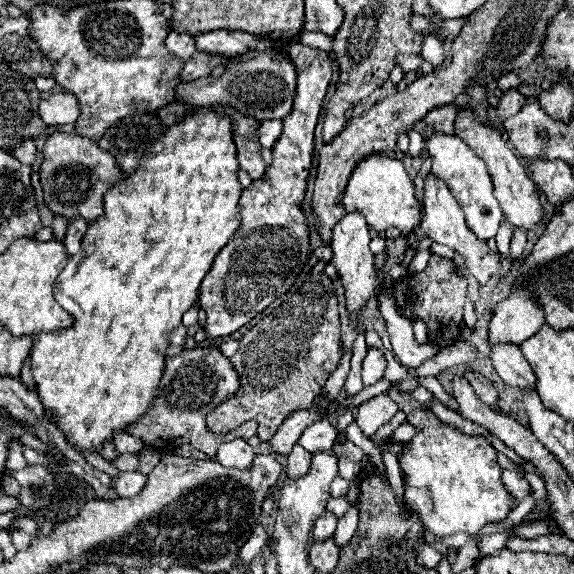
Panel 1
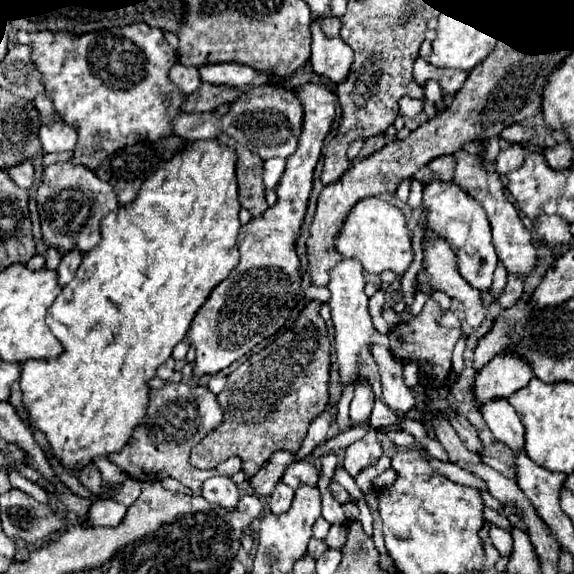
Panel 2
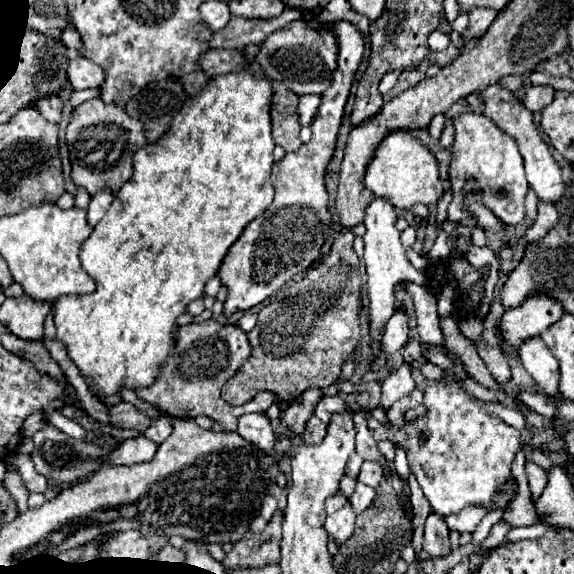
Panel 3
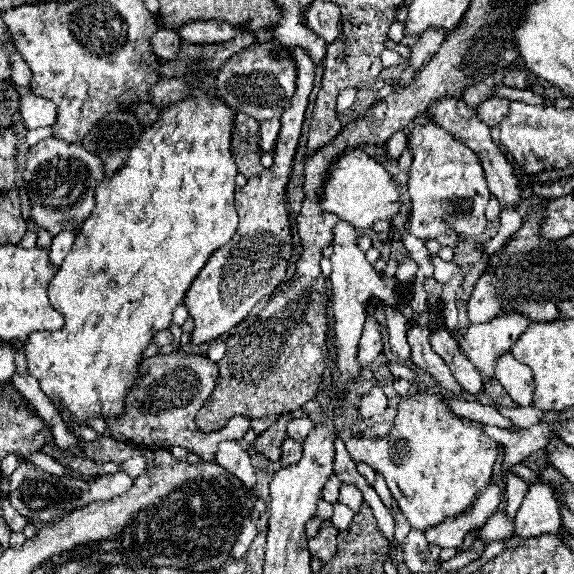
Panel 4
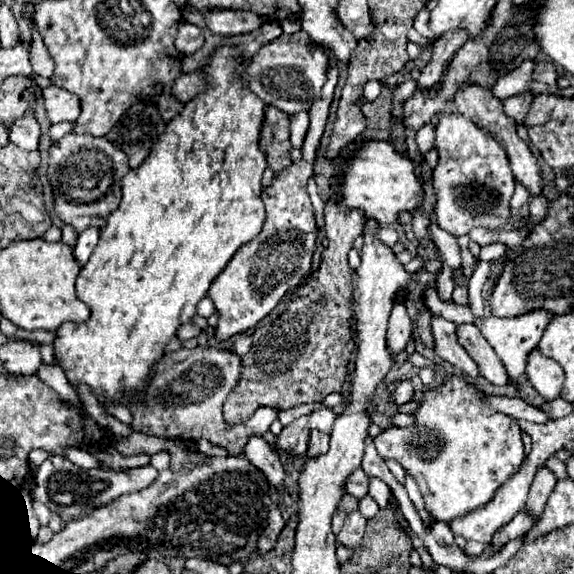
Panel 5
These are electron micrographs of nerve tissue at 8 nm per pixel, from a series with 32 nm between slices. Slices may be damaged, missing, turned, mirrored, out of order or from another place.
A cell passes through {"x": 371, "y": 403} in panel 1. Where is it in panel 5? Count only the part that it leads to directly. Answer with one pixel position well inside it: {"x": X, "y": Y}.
{"x": 403, "y": 395}

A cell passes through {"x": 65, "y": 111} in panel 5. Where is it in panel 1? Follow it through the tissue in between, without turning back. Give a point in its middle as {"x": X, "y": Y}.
{"x": 60, "y": 108}

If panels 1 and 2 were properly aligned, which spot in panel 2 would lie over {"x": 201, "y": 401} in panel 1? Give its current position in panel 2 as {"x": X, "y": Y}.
{"x": 188, "y": 434}

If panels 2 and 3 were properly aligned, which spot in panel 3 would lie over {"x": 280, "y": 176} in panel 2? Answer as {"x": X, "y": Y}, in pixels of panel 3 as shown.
{"x": 312, "y": 111}

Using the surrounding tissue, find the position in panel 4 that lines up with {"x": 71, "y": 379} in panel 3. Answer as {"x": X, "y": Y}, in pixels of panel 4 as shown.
{"x": 45, "y": 416}

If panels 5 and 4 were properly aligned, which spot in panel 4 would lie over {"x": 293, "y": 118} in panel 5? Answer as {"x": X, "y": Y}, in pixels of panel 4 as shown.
{"x": 266, "y": 126}

